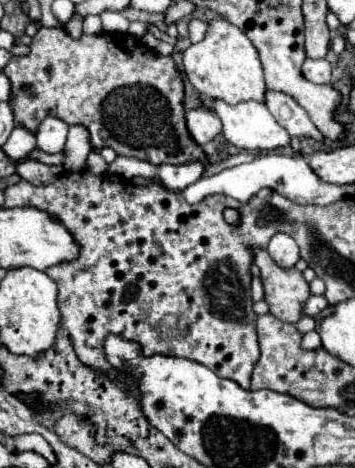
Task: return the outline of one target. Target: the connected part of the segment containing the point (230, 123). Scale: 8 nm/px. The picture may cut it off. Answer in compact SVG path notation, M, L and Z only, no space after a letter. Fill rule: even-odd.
M201 99L201 107L213 111L221 123L223 123L223 135L229 143L235 147L247 149L247 151L267 151L267 149L277 149L289 143L289 133L275 121L275 117L269 113L265 103L259 101L243 101L237 105L227 105L221 99Z

